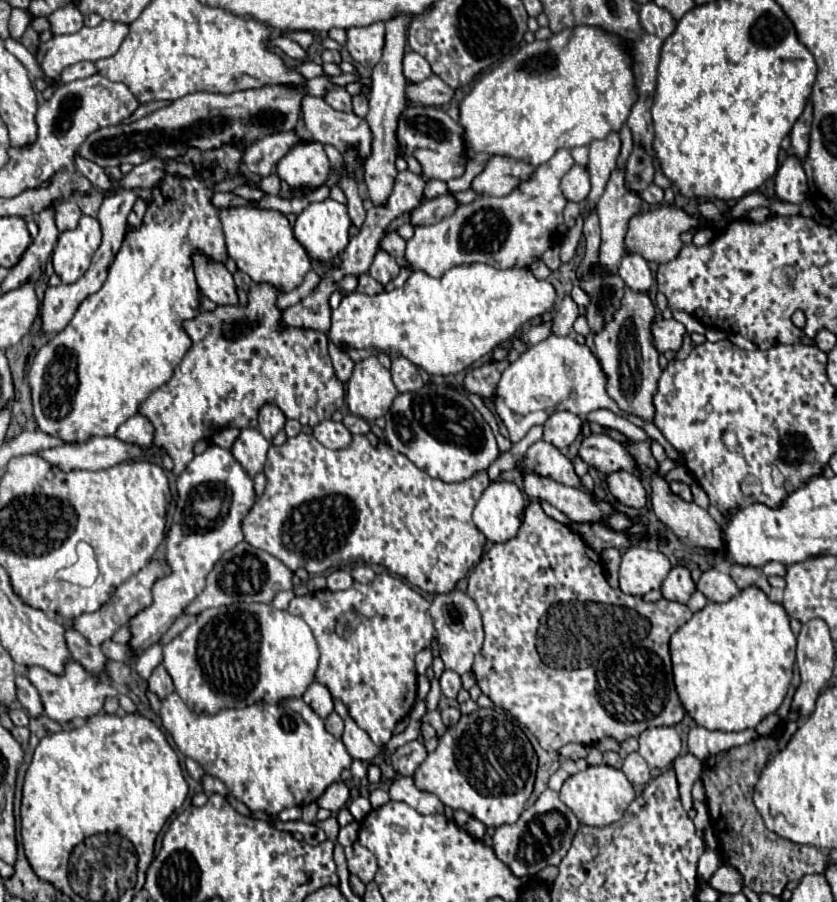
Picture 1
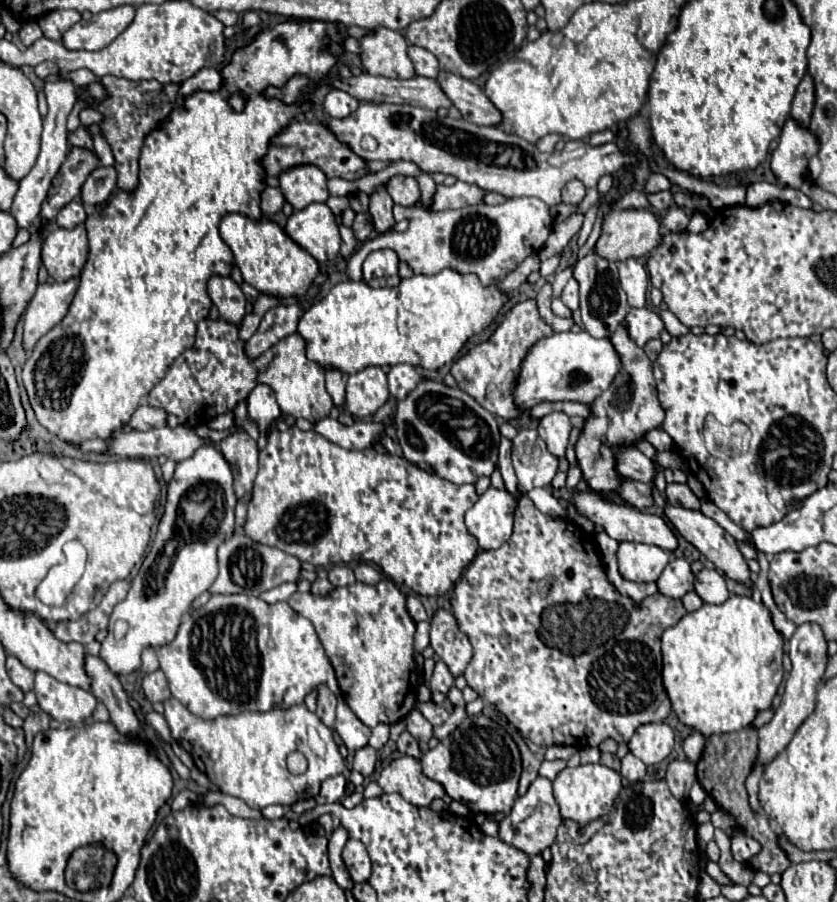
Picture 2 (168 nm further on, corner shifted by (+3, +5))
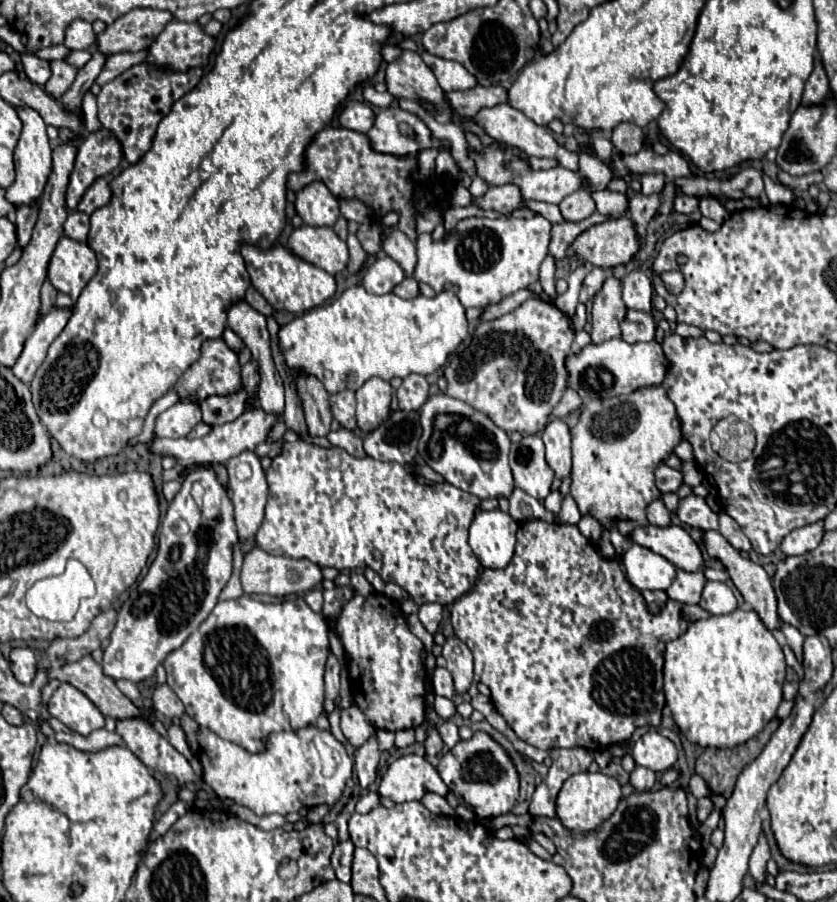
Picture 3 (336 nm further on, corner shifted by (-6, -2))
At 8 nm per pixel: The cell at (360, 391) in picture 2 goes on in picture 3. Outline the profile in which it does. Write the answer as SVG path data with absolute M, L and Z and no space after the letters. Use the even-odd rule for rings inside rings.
M370 378L356 390L356 416L358 428L368 434L390 416L392 386L382 378Z

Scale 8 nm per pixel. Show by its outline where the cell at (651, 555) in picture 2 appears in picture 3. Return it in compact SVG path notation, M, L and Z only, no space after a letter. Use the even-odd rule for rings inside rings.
M632 544L632 548L622 556L626 578L638 590L666 590L674 576L676 568L664 556Z

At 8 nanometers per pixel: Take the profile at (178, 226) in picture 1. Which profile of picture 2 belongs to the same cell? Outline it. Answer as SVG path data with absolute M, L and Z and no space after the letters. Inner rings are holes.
M287 17L283 23L265 27L255 35L255 39L249 45L239 47L239 49L233 51L229 63L223 65L221 71L219 71L223 81L221 81L221 87L217 91L195 91L195 93L187 95L183 99L183 107L175 107L165 117L167 123L163 123L163 127L159 127L159 131L151 131L145 137L145 145L141 149L141 159L139 159L139 185L137 185L137 189L131 191L131 193L117 189L113 193L111 201L101 205L101 209L97 213L93 213L93 215L89 215L85 219L87 237L89 237L89 257L87 257L87 263L85 263L83 271L81 271L81 283L77 287L77 295L75 295L65 319L37 341L31 357L23 365L23 385L27 389L31 407L33 407L35 415L37 415L37 421L51 435L57 435L59 439L63 439L67 443L73 443L73 445L81 445L85 439L107 439L107 437L111 437L111 433L119 431L125 423L129 423L135 409L149 395L149 391L165 377L171 363L185 349L193 347L197 323L201 319L205 319L209 315L209 309L211 309L211 299L209 299L209 293L207 293L207 281L213 275L227 277L231 273L231 269L233 269L233 255L231 255L231 249L227 247L227 243L219 235L219 223L227 213L241 213L241 215L245 215L245 217L249 217L253 221L263 219L259 201L261 201L261 191L265 189L265 171L263 171L263 167L259 167L259 159L263 159L271 139L275 135L279 135L279 131L283 131L283 127L287 127L287 123L291 123L299 113L305 113L305 111L309 111L313 107L313 103L305 101L305 99L295 103L295 107L287 107L287 103L279 103L279 99L263 99L263 87L269 87L269 85L271 87L283 87L283 83L287 83L287 79L291 79L291 75L307 75L311 81L319 83L335 67L335 63L343 55L345 49L343 49L341 43L343 43L341 27L339 27L339 23L333 23L333 21ZM235 91L243 91L243 95L247 95L247 103L245 103L243 111L231 111L231 107L227 103L227 95L233 95Z

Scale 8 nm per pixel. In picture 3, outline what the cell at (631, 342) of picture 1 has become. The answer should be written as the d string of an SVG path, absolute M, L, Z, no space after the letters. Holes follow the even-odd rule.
M646 386L638 388L626 396L618 398L620 406L600 406L600 400L586 402L582 408L582 416L578 424L572 428L572 488L570 494L574 496L582 514L588 510L602 522L604 528L616 522L616 528L622 534L634 530L636 526L646 526L646 506L648 502L660 498L662 494L656 490L652 470L662 464L680 442L680 420L674 410L674 404L666 396L662 386Z

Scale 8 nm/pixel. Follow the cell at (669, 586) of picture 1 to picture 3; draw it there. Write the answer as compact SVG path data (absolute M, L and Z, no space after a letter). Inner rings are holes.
M678 570L676 578L670 584L670 588L666 590L666 594L670 600L682 602L682 604L698 604L704 584L706 584L706 578L704 578L702 570L696 570L696 572Z

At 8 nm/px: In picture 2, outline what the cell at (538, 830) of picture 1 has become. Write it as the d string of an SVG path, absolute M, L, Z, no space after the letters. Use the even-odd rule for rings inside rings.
M537 777L525 795L515 799L515 805L511 809L511 813L499 823L499 839L533 855L539 855L545 847L551 847L551 843L555 841L555 833L557 827L561 825L563 817L559 813L559 807L553 799L553 787L551 781L547 777Z

